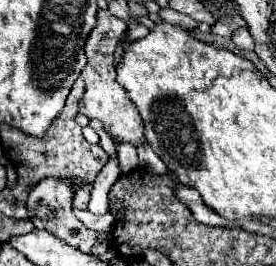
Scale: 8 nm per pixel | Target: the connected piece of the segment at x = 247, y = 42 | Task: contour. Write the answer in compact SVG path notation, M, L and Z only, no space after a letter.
M240 28L240 32L234 32L234 34L232 34L232 42L234 42L240 50L252 50L252 48L254 48L252 36L250 36L248 28Z

